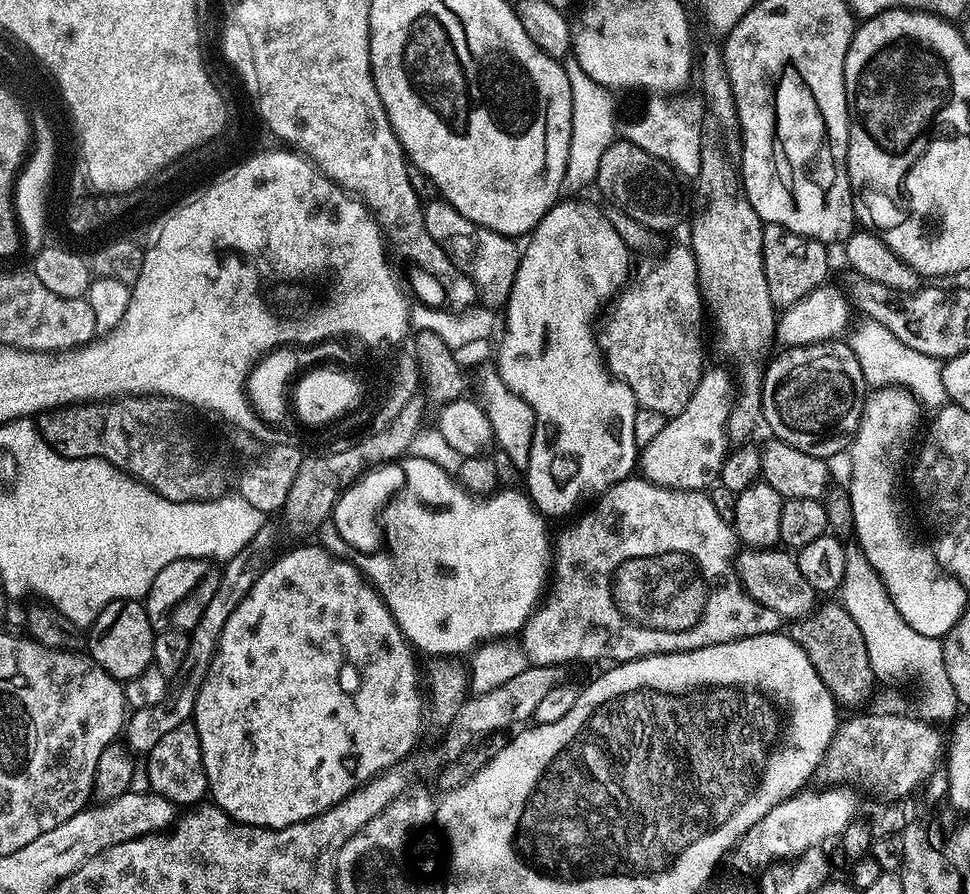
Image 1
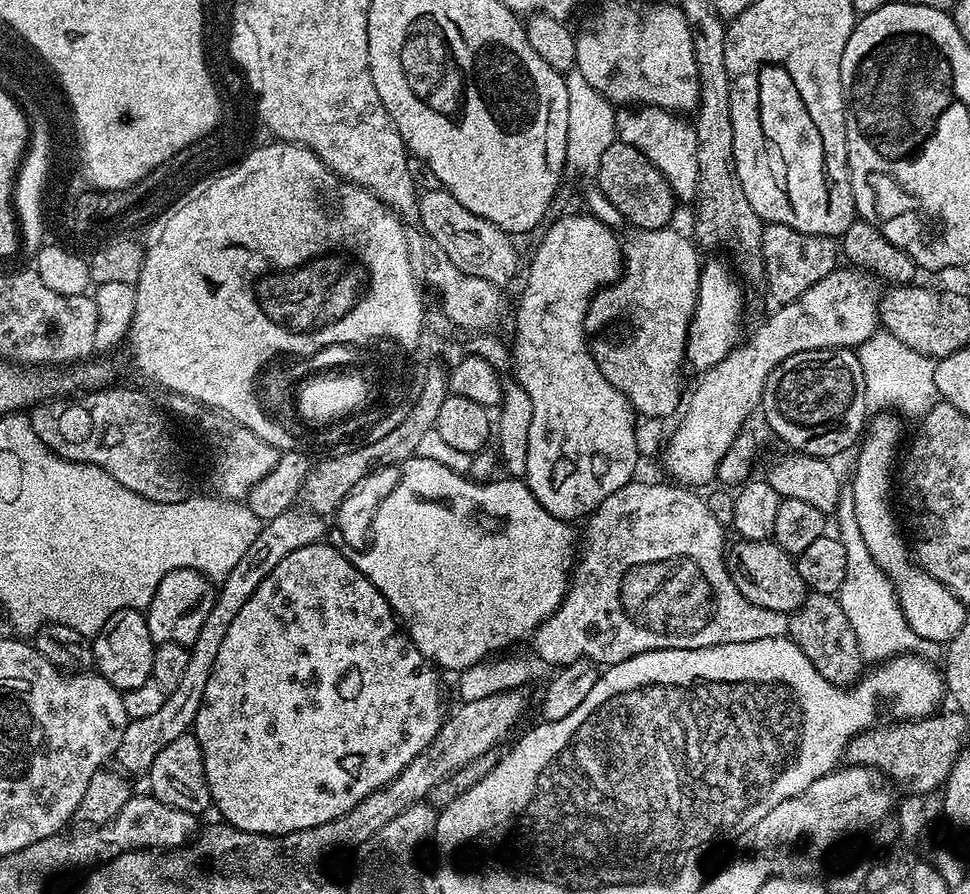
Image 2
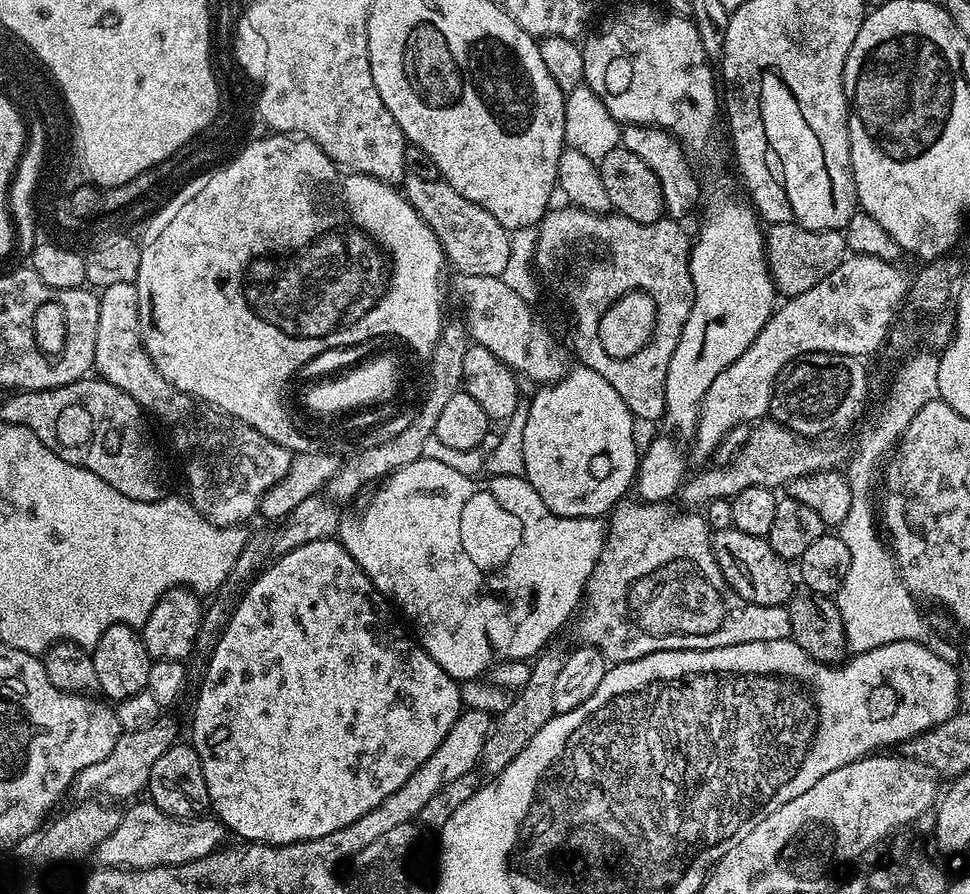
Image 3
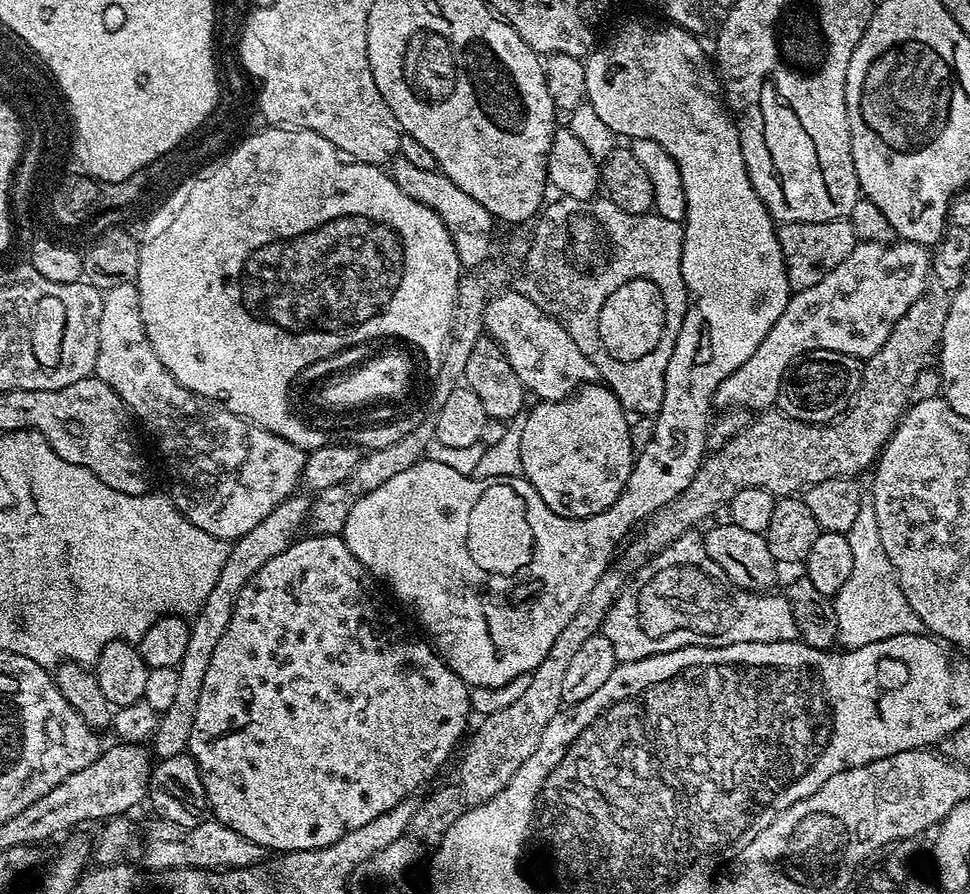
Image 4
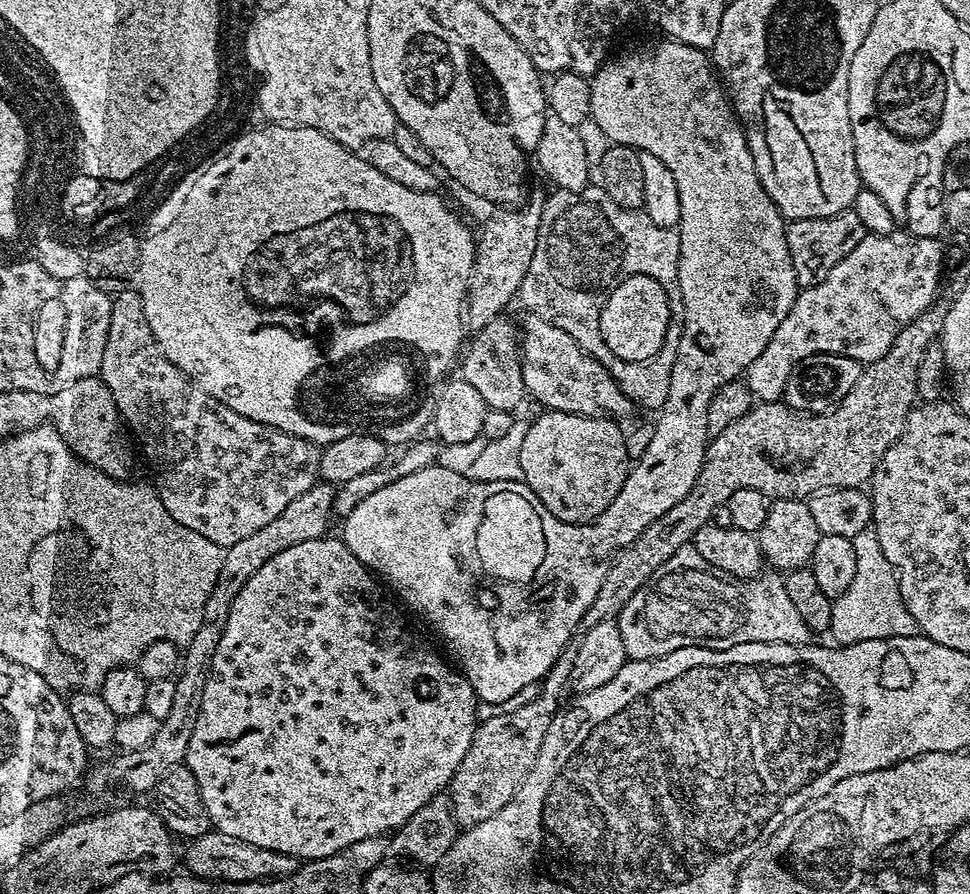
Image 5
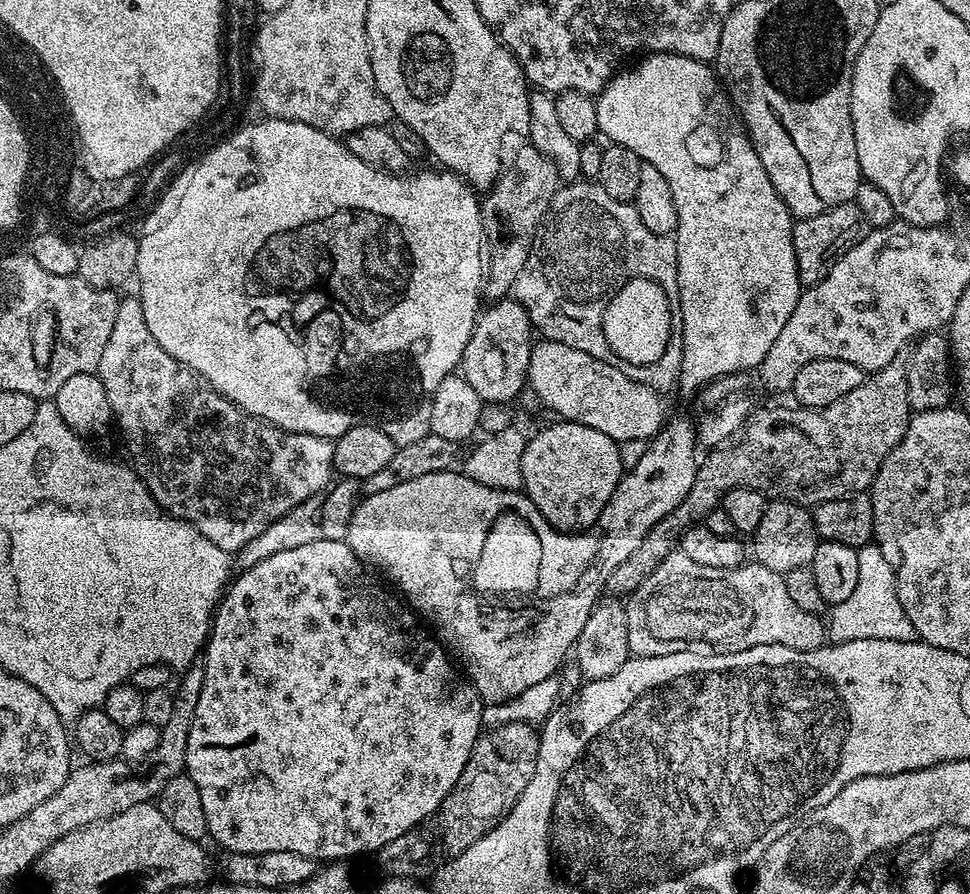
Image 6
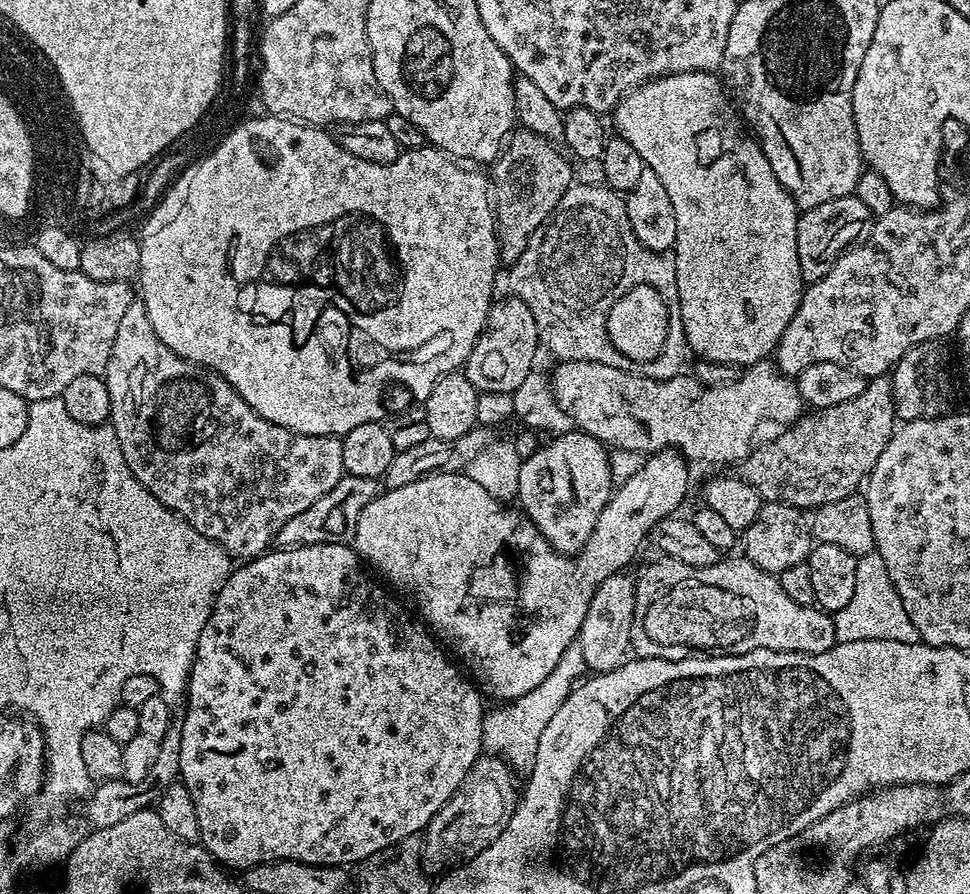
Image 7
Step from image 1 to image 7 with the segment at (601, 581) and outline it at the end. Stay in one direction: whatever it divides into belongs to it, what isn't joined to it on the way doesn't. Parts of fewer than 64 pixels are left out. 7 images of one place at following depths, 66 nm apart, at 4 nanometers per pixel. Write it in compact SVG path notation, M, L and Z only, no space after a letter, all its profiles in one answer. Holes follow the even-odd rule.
M656 558L652 565L645 570L636 580L636 601L634 602L634 622L632 623L632 647L631 651L637 657L647 658L650 660L683 660L686 653L688 654L727 654L729 656L741 656L747 652L753 652L761 648L762 650L774 650L775 652L797 652L798 654L822 654L826 650L830 650L836 645L837 638L834 632L834 622L832 616L825 612L823 608L817 608L810 604L799 604L794 602L794 598L790 598L790 594L786 594L786 590L782 590L779 579L771 572L760 572L760 589L756 592L756 600L750 593L744 592L741 596L735 596L732 592L727 592L724 588L719 588L716 584L707 584L704 580L740 580L747 572L750 572L749 565L743 559L737 560L725 559L718 564L712 564L709 568L695 568L694 566L686 566L677 560L669 560L667 558Z

